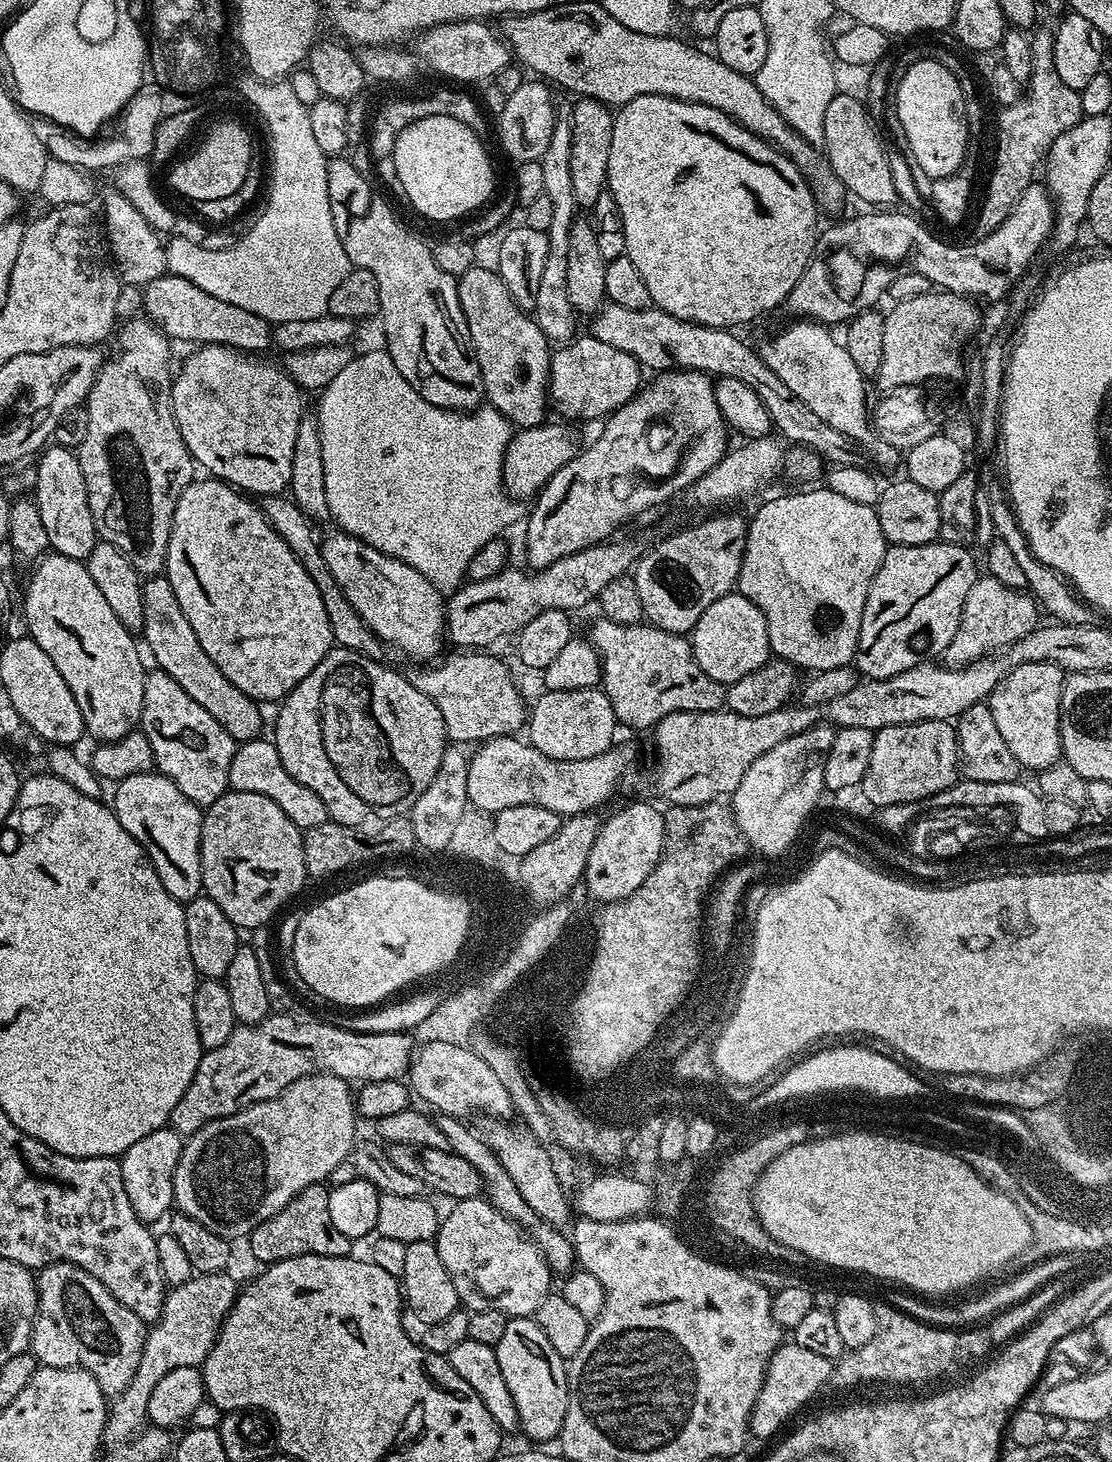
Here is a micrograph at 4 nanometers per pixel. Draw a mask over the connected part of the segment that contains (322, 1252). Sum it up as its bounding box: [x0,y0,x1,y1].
[247,1184,354,1266]

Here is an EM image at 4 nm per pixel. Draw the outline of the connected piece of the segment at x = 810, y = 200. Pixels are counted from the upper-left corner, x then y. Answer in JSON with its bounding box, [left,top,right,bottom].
[606,96,818,330]

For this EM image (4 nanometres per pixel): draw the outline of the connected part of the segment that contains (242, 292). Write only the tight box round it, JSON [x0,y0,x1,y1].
[164,82,354,320]

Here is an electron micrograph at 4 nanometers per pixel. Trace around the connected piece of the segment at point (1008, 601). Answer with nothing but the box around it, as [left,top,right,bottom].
[942,574,1040,666]

